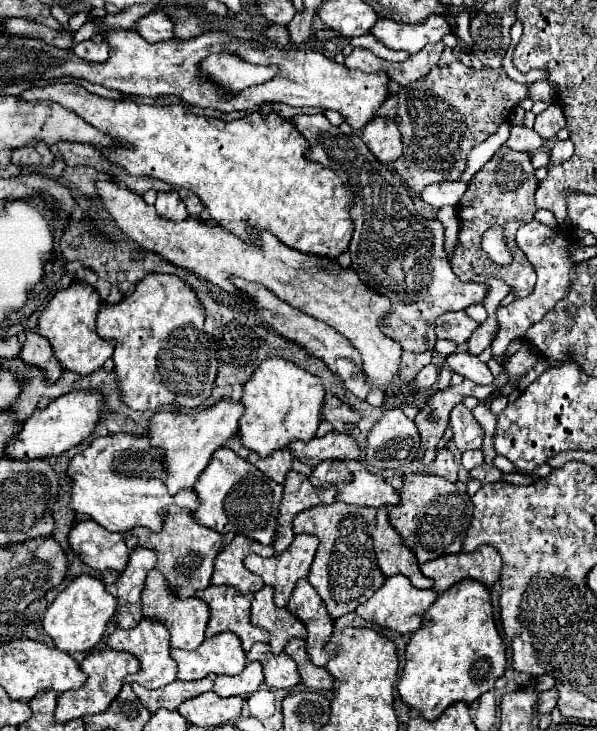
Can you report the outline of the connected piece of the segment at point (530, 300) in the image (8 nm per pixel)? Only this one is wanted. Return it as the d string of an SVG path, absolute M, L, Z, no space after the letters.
M532 219L530 223L522 225L516 233L516 243L518 247L526 253L528 261L532 263L536 275L538 275L538 281L536 281L536 287L534 291L524 297L524 299L516 299L512 301L510 305L506 307L498 307L498 321L500 321L500 327L502 327L502 333L496 337L496 341L492 343L492 355L496 355L496 359L504 365L502 361L502 355L506 353L506 347L512 343L512 341L524 341L526 337L526 331L542 321L542 317L554 309L554 305L564 299L568 293L570 293L570 287L572 287L572 281L570 281L570 271L572 267L576 265L572 261L572 245L574 245L574 237L572 233L566 229L566 227L552 227L552 225L544 225L536 219Z

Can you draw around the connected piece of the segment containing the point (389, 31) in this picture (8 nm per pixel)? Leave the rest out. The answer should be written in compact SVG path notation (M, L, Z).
M430 15L426 21L414 25L392 19L378 19L370 33L390 49L418 53L424 45L438 43L444 35L454 33L454 23L446 15Z

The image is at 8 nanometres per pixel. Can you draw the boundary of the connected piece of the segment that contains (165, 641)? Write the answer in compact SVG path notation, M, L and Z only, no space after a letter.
M146 617L142 619L136 627L132 629L116 629L108 639L106 643L112 647L112 649L118 649L118 651L128 651L132 655L138 657L140 661L140 671L138 675L130 675L126 677L128 683L140 683L142 687L146 689L158 689L162 685L168 685L176 679L176 673L178 673L178 665L176 661L170 657L170 633L168 633L168 627L164 621L160 619L152 619L152 617Z

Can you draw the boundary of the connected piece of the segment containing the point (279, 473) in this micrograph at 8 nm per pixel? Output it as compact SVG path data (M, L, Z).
M280 449L274 455L270 455L268 459L262 459L258 453L250 453L248 461L278 483L284 483L286 473L292 469L292 455L288 449Z

